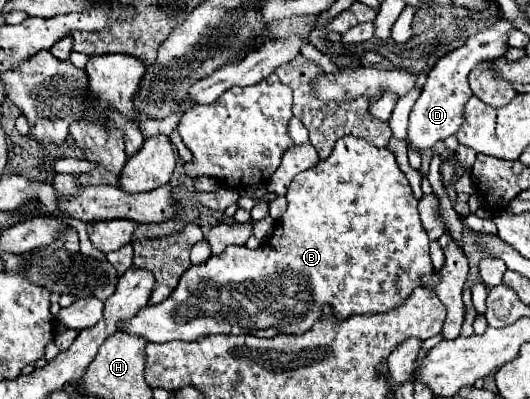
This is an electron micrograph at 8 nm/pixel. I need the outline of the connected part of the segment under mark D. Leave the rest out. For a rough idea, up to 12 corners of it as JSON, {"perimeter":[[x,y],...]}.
{"perimeter":[[506,18],[438,60],[406,139],[432,148],[464,124],[468,74],[506,52]]}

